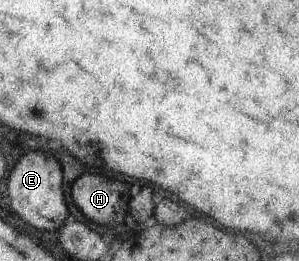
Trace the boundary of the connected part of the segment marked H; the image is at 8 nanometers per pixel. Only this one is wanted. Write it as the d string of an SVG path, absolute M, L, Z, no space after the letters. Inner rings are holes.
M85 171L78 176L70 184L71 200L73 204L82 212L85 218L97 222L97 224L105 224L105 226L117 226L123 220L131 222L131 218L141 224L145 222L147 216L151 216L153 210L153 202L151 202L151 190L147 186L143 186L137 194L130 196L127 194L127 184L119 182L119 180L111 180L107 176L99 176L99 174L91 174Z

